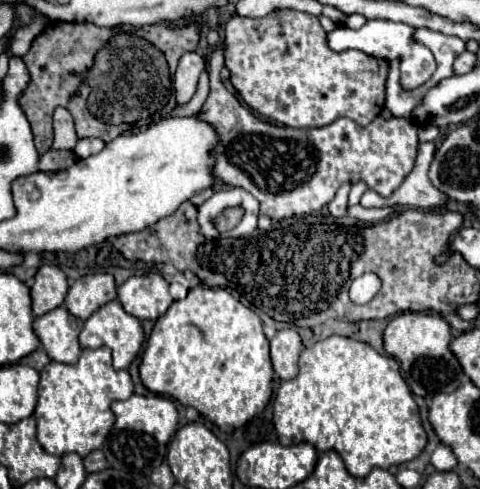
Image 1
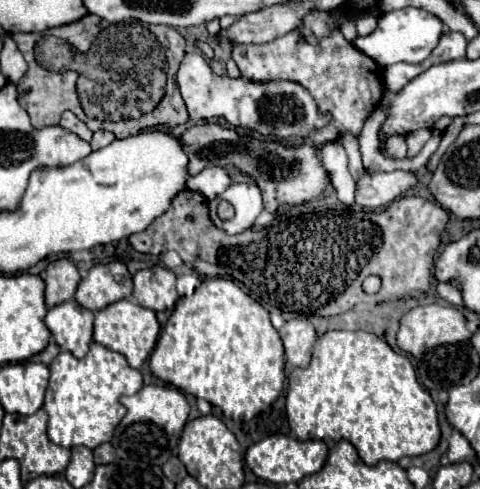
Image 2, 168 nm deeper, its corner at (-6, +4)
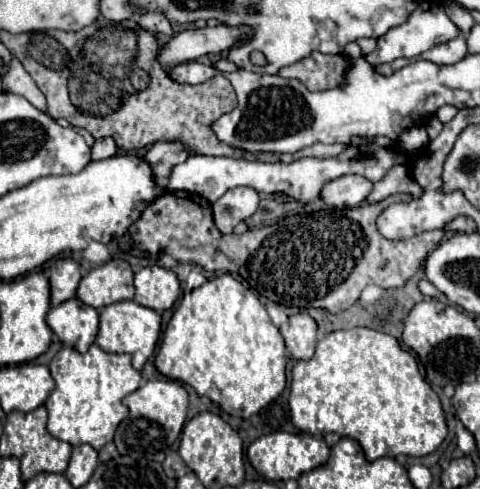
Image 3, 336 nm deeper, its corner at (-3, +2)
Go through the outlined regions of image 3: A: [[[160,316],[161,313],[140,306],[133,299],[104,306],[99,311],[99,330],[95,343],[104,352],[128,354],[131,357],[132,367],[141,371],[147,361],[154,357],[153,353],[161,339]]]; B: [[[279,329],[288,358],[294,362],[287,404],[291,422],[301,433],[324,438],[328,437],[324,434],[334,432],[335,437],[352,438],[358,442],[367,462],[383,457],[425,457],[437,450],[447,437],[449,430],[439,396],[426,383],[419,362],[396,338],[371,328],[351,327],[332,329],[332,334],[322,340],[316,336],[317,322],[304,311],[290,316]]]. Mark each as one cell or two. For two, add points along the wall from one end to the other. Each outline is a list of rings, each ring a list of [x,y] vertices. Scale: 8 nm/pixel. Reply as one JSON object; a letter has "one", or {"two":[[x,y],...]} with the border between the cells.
{"A":"one","B":{"two":[[318,337],[314,346],[314,353],[311,357],[294,362]]}}

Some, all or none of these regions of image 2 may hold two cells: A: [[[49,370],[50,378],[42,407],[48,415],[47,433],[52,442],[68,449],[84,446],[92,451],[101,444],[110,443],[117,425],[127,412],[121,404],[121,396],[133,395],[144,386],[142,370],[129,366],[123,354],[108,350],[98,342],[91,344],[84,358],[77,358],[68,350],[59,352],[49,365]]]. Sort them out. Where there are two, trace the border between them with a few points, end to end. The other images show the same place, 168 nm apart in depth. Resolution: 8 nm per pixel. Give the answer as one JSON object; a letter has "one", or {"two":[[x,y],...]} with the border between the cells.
{"A":"one"}

